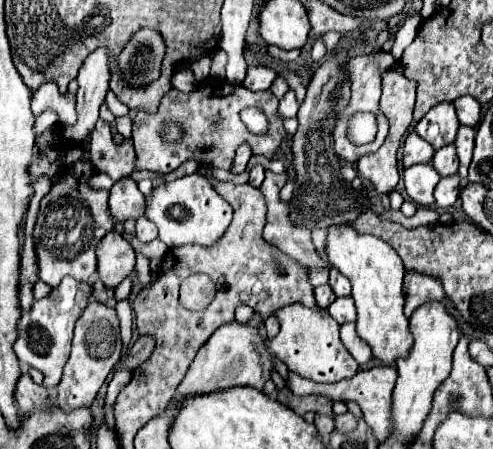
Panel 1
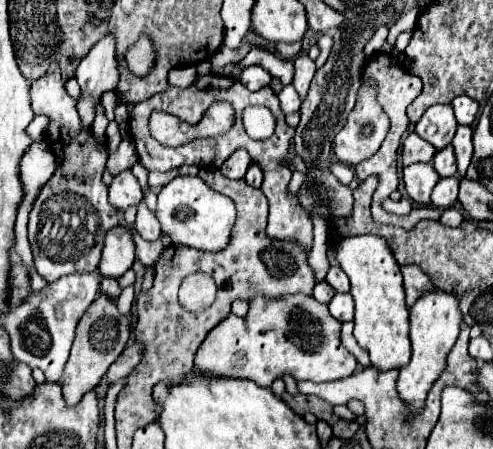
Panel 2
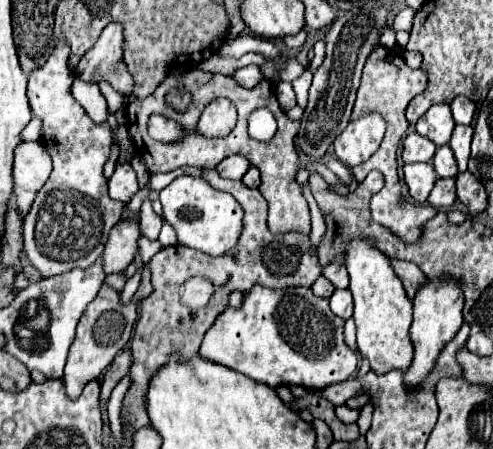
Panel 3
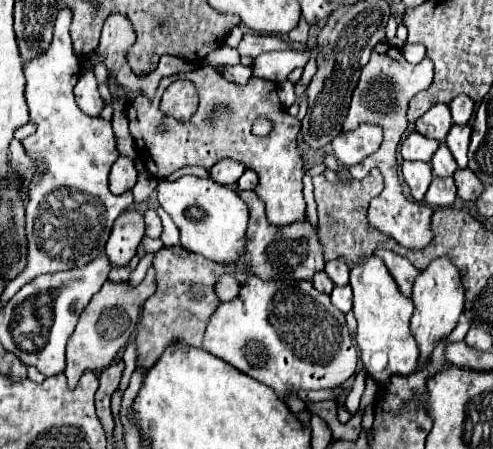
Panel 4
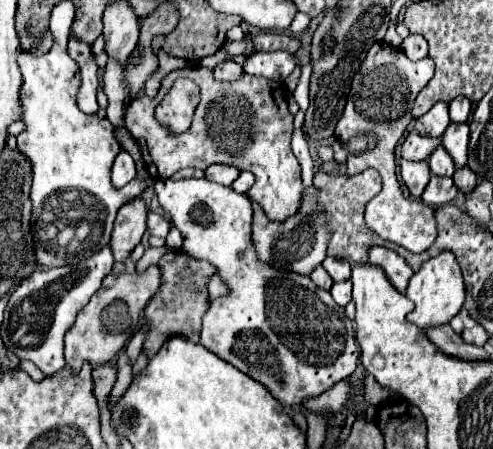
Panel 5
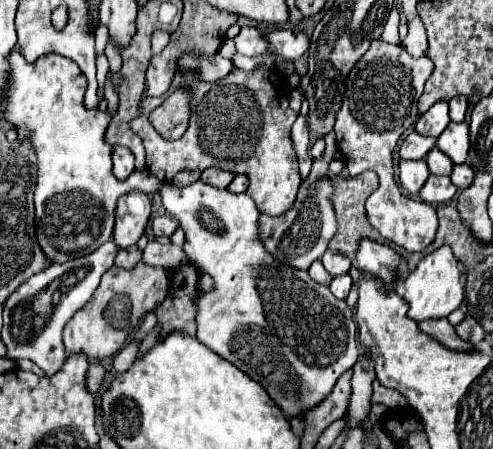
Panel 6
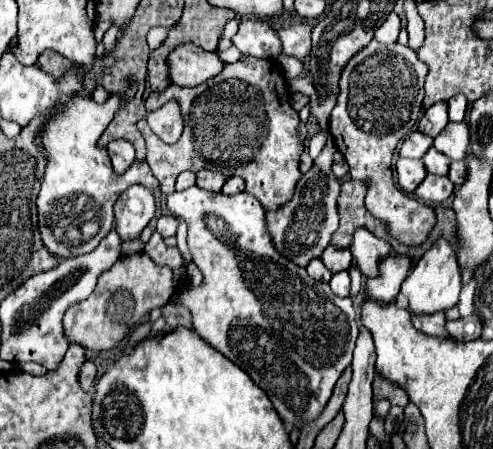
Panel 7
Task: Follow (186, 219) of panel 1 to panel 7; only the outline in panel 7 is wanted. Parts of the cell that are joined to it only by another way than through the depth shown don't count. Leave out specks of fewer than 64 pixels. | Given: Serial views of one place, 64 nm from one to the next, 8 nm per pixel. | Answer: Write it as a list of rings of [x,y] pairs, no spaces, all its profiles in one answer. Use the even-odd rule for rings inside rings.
[[[192,186],[192,188],[186,188],[182,192],[172,192],[166,196],[166,206],[168,210],[176,216],[176,218],[182,218],[186,224],[188,224],[188,250],[192,254],[192,262],[200,268],[202,276],[204,276],[204,282],[198,287],[186,287],[180,292],[176,292],[172,296],[172,302],[178,302],[178,304],[184,304],[190,312],[192,312],[192,322],[194,322],[194,328],[196,328],[196,334],[206,340],[208,344],[212,344],[212,348],[216,348],[218,352],[222,352],[228,360],[232,360],[236,366],[240,366],[266,394],[268,398],[272,400],[276,412],[280,414],[280,418],[284,420],[284,424],[288,428],[302,428],[308,420],[314,420],[316,416],[320,416],[320,412],[324,410],[324,404],[328,402],[328,398],[332,396],[332,388],[336,384],[336,380],[340,378],[340,374],[344,372],[346,366],[350,366],[352,362],[352,352],[354,352],[354,346],[356,346],[356,338],[360,334],[360,328],[358,328],[358,322],[356,322],[356,316],[354,316],[354,306],[352,306],[352,300],[350,298],[338,298],[330,288],[328,284],[320,284],[316,280],[312,280],[304,268],[292,264],[290,260],[286,260],[284,256],[280,256],[276,252],[276,248],[272,248],[272,242],[270,242],[270,236],[264,228],[264,208],[252,194],[248,192],[242,192],[242,194],[236,194],[236,196],[226,196],[222,192],[210,192],[210,190],[202,190],[198,186]]]

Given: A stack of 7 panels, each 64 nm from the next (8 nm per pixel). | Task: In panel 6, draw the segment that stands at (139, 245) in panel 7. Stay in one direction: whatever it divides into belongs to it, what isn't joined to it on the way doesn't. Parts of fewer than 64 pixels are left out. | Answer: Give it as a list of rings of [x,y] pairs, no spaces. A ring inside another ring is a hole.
[[[137,245],[126,248],[126,250],[120,250],[116,256],[116,266],[118,268],[134,268],[140,262],[140,256],[142,256],[142,252],[138,250]]]

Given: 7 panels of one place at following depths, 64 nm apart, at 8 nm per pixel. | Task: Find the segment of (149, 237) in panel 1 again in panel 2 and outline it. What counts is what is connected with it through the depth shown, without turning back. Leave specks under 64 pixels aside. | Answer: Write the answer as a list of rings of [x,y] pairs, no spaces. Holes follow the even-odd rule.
[[[146,202],[138,208],[136,230],[144,240],[158,240],[160,238],[160,224],[156,224],[156,216],[152,210],[148,210]]]

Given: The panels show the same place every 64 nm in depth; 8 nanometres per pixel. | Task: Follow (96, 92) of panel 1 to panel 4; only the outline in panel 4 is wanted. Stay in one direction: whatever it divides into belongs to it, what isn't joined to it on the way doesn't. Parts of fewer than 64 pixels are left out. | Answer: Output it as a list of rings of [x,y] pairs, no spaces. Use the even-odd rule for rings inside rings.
[[[120,14],[110,16],[110,18],[104,22],[104,28],[102,28],[102,36],[100,36],[100,44],[98,44],[98,48],[96,48],[92,54],[86,56],[82,68],[84,68],[84,70],[94,70],[94,66],[96,66],[98,62],[104,62],[108,74],[114,76],[116,84],[118,84],[128,96],[132,96],[132,94],[138,92],[138,90],[144,90],[146,96],[154,96],[154,94],[156,94],[156,88],[158,88],[158,82],[160,82],[164,76],[178,74],[178,72],[184,72],[184,70],[192,68],[188,62],[182,62],[180,58],[162,56],[156,72],[151,72],[144,78],[138,77],[136,74],[132,74],[132,70],[128,68],[128,62],[126,62],[126,52],[128,52],[128,48],[132,46],[132,40],[134,40],[134,32],[132,32],[132,24],[128,24],[128,18],[126,18],[126,16],[120,16]]]

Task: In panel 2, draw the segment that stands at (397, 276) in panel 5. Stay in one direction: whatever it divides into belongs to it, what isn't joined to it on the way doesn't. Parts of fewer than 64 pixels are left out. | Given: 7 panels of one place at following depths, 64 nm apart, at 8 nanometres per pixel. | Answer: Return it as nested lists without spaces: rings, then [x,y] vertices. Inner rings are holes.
[[[414,264],[402,266],[402,274],[404,274],[404,290],[406,290],[406,306],[408,308],[412,308],[414,302],[424,292],[432,292],[434,290],[434,284],[430,282],[430,278],[420,268],[416,268]],[[424,288],[428,288],[428,290],[424,290]]]

